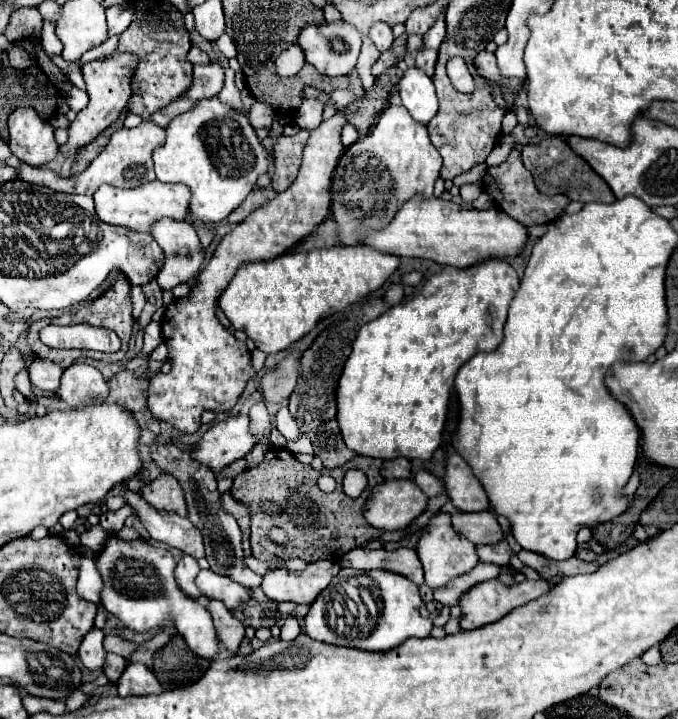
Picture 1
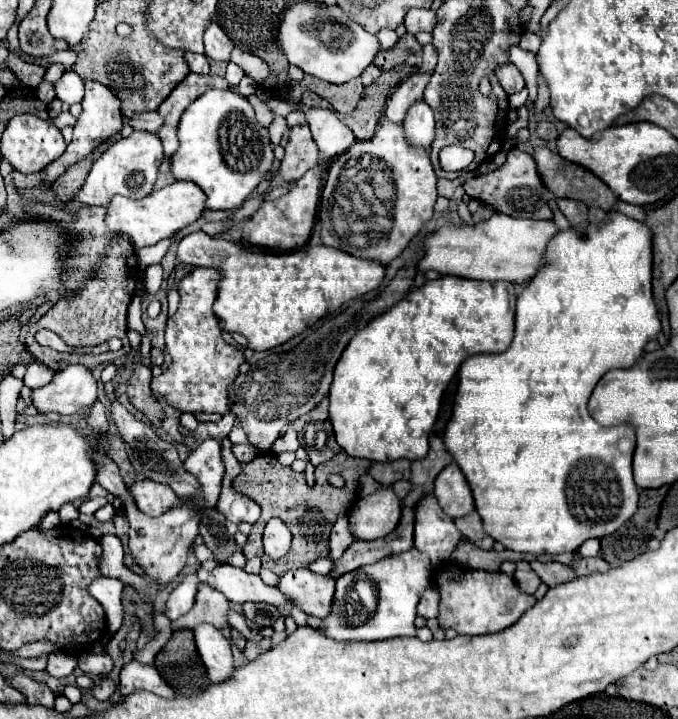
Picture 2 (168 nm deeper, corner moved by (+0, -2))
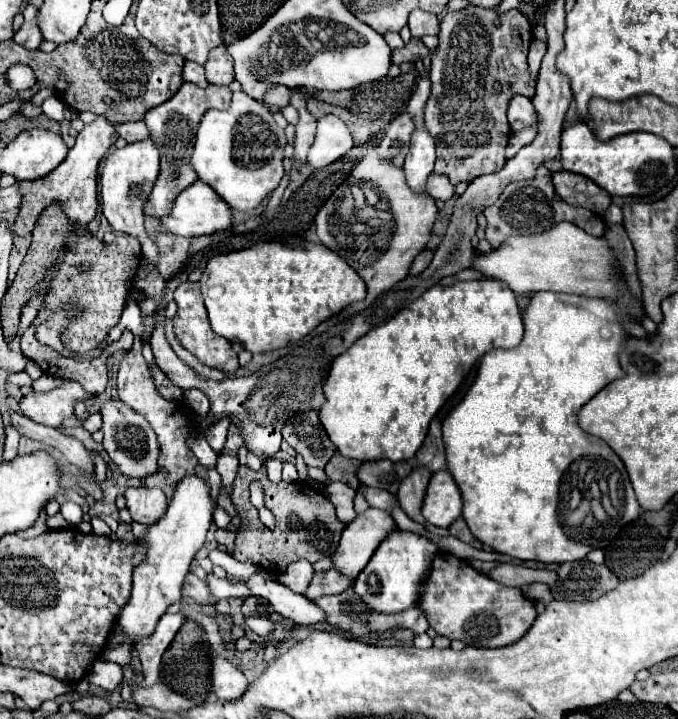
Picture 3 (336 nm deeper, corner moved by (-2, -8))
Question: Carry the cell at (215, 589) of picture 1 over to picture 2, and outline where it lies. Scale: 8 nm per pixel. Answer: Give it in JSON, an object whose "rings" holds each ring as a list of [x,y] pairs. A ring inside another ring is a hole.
{"rings":[[[219,564],[213,572],[199,568],[197,578],[203,584],[209,584],[209,586],[221,590],[233,604],[265,602],[265,604],[273,604],[273,606],[281,608],[281,606],[293,602],[277,586],[267,586],[259,578],[259,574],[247,574],[243,568],[233,568],[229,564]]]}

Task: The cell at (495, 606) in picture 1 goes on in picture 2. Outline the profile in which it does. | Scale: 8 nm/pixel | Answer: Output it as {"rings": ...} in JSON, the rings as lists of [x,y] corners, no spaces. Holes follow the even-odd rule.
{"rings":[[[445,562],[435,568],[433,582],[437,582],[441,602],[439,602],[439,628],[453,628],[457,634],[481,636],[501,632],[513,626],[525,610],[529,610],[537,600],[531,594],[525,594],[517,588],[515,580],[503,572],[483,572],[483,570],[467,570],[453,568],[449,574],[449,564]]]}

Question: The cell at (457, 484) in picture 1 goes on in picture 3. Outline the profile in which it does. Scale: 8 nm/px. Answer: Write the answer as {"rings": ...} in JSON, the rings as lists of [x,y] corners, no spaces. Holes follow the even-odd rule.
{"rings":[[[447,470],[435,472],[427,486],[425,502],[423,502],[423,516],[435,526],[449,526],[453,520],[461,516],[463,498]]]}

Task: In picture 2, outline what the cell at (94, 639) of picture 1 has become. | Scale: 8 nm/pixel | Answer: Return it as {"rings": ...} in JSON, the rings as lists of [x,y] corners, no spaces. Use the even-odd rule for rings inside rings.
{"rings":[[[83,654],[79,658],[79,670],[87,676],[107,676],[113,670],[113,660],[107,654]]]}

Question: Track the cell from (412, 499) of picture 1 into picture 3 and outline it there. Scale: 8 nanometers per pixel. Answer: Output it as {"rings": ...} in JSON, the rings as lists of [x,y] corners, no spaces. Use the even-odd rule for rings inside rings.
{"rings":[[[367,508],[363,514],[357,514],[357,518],[347,524],[341,534],[341,542],[333,554],[335,568],[345,576],[357,578],[385,536],[395,530],[397,524],[385,510]]]}

